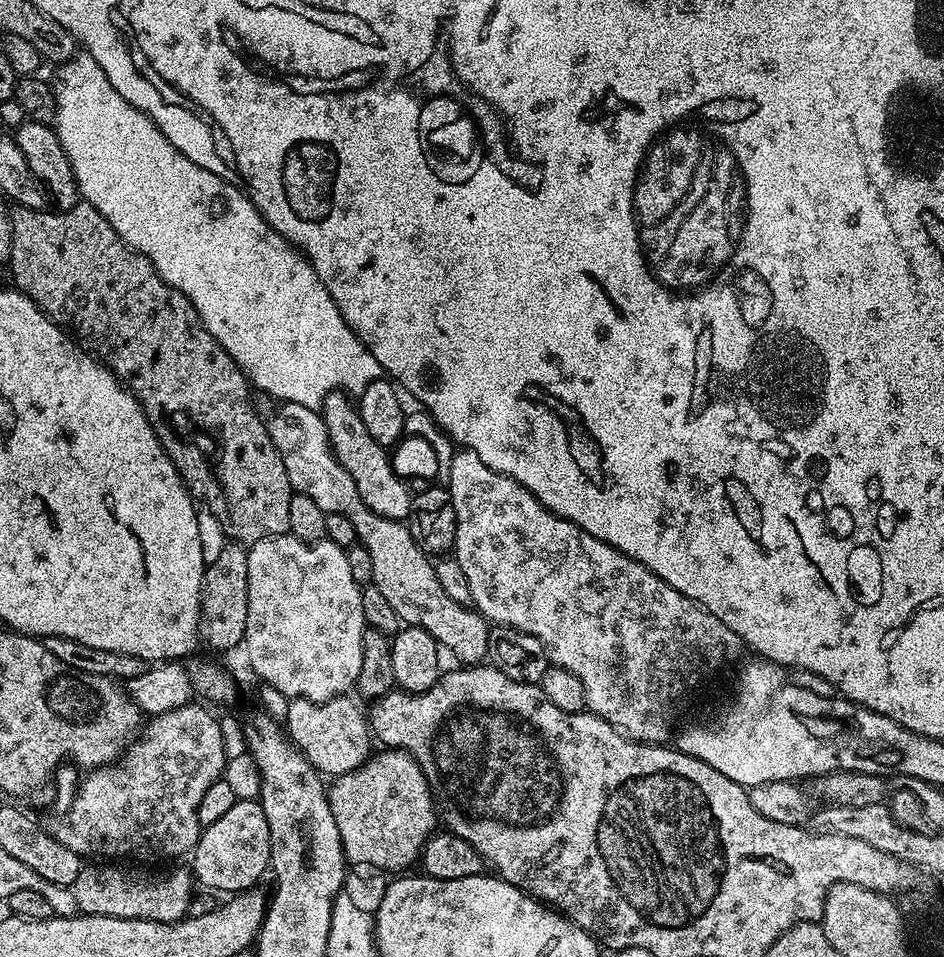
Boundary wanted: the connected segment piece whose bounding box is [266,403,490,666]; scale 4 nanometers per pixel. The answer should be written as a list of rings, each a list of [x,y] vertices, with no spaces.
[[[281,403],[280,408],[272,417],[267,417],[268,433],[274,442],[274,450],[282,458],[282,466],[286,466],[286,478],[290,478],[290,486],[293,493],[306,495],[325,513],[341,512],[350,522],[354,522],[354,530],[359,543],[370,550],[370,562],[374,566],[374,578],[372,584],[394,606],[394,614],[405,625],[426,630],[437,642],[437,645],[445,653],[453,652],[464,666],[476,666],[487,657],[488,654],[488,629],[489,621],[485,620],[479,612],[471,607],[454,602],[446,590],[442,590],[442,582],[438,582],[433,561],[420,549],[418,542],[410,534],[407,523],[399,520],[391,520],[366,506],[358,494],[358,486],[350,474],[346,474],[346,468],[338,462],[338,458],[332,453],[332,447],[328,441],[328,431],[324,425],[323,415],[317,409],[298,406],[297,404]]]

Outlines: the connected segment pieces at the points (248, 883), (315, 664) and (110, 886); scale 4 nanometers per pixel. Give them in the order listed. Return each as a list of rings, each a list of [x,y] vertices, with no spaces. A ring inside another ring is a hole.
[[[237,800],[234,806],[230,806],[230,811],[223,818],[218,818],[218,822],[214,822],[201,831],[200,840],[196,843],[191,860],[190,868],[195,879],[199,883],[201,880],[206,887],[213,888],[213,890],[208,889],[213,893],[239,894],[259,885],[260,875],[263,872],[267,873],[270,868],[268,827],[266,826],[266,814],[262,814],[260,803],[255,800]],[[244,840],[248,840],[248,844],[256,844],[256,856],[252,856],[252,860],[232,860],[232,844],[244,844]],[[220,856],[228,856],[228,860],[224,860],[224,868],[216,868],[216,864],[220,864]]]
[[[291,534],[271,536],[254,542],[248,548],[248,609],[246,610],[246,634],[242,645],[248,651],[248,664],[261,676],[260,680],[280,691],[287,698],[309,700],[315,704],[326,702],[335,696],[351,693],[356,686],[358,670],[362,670],[362,638],[365,630],[362,610],[362,585],[354,582],[350,566],[346,563],[346,551],[339,548],[333,540],[323,539],[316,544],[307,544]]]
[[[96,862],[93,868],[81,867],[78,878],[71,886],[77,909],[86,916],[134,918],[175,924],[189,915],[194,899],[194,876],[187,867],[164,872],[161,876],[148,877],[146,873],[123,872],[112,862]]]

